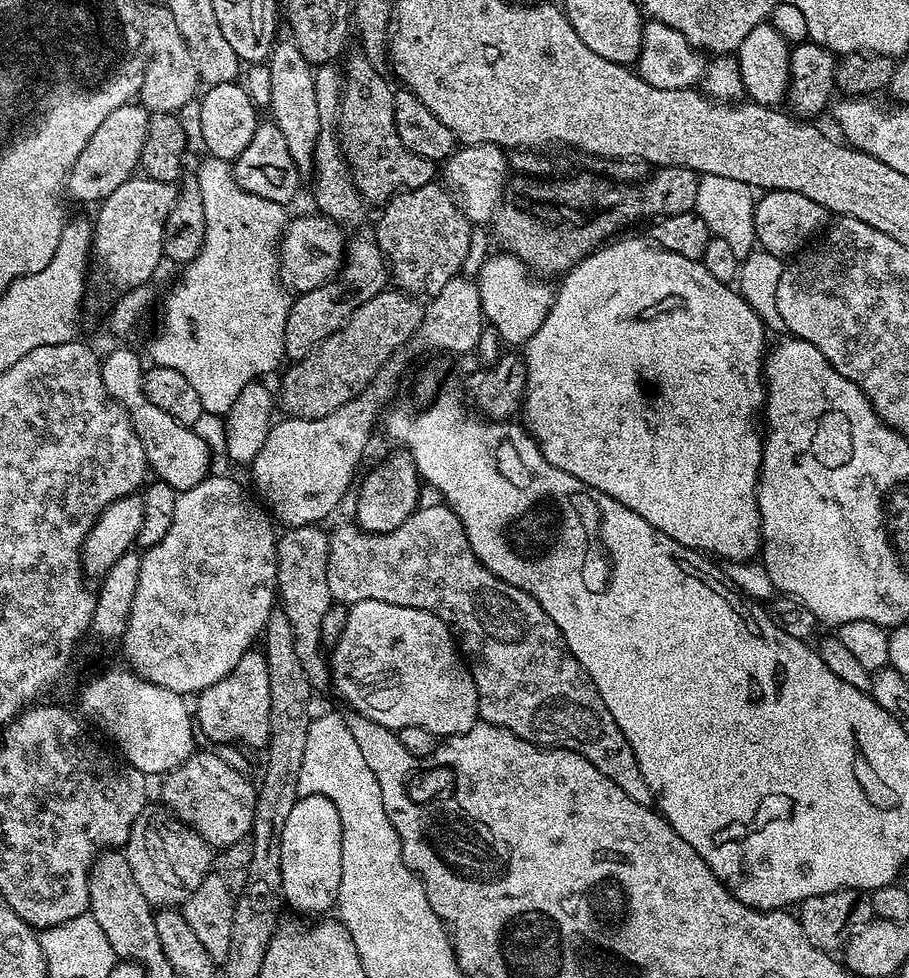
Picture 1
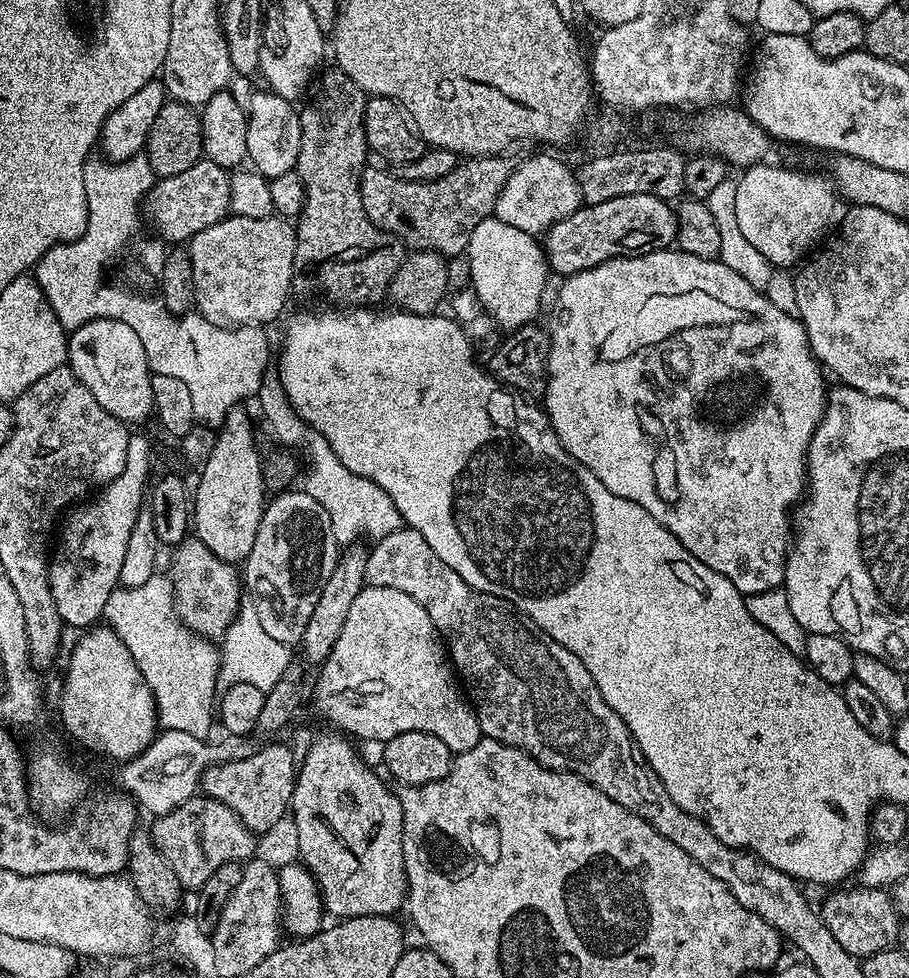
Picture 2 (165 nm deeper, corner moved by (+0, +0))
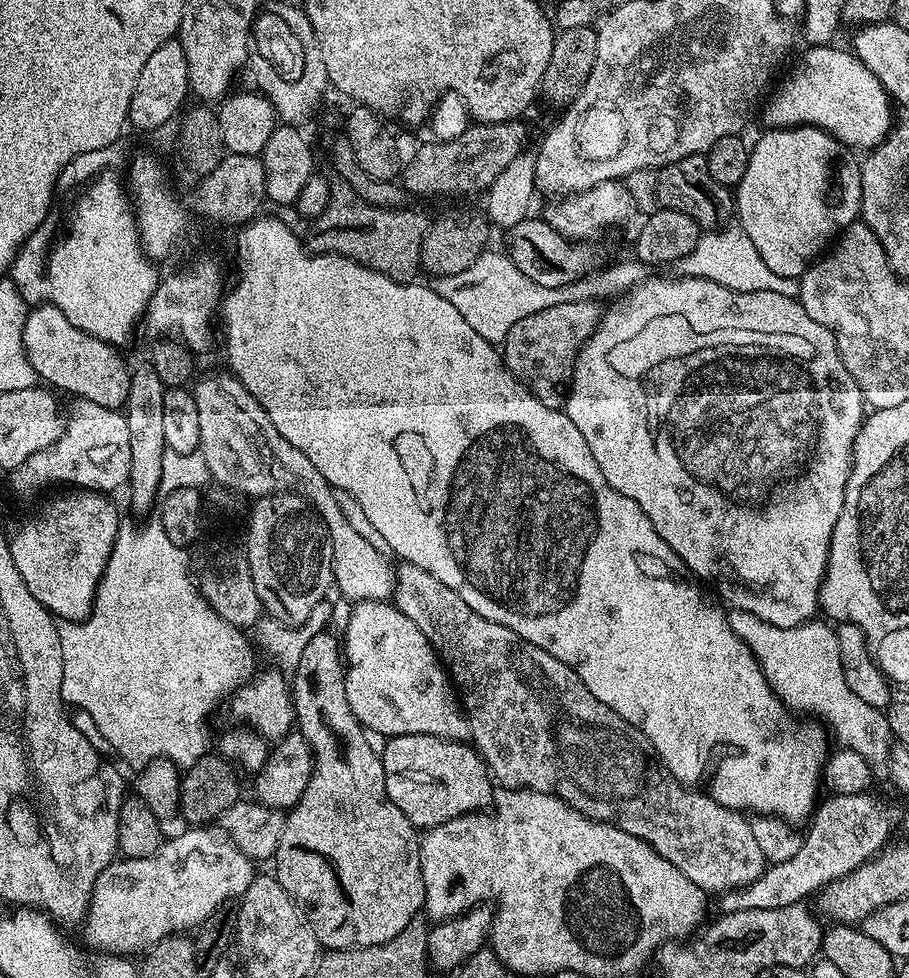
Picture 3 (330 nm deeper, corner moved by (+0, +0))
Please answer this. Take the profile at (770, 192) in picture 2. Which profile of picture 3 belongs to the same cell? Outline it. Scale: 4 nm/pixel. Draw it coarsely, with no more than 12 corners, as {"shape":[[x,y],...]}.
{"shape":[[820,128],[751,145],[734,216],[799,278],[860,216],[861,161]]}

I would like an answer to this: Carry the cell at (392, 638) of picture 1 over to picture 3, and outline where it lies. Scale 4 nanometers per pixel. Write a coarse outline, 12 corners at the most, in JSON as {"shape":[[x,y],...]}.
{"shape":[[388,600],[351,605],[346,697],[367,731],[471,739],[440,659]]}

